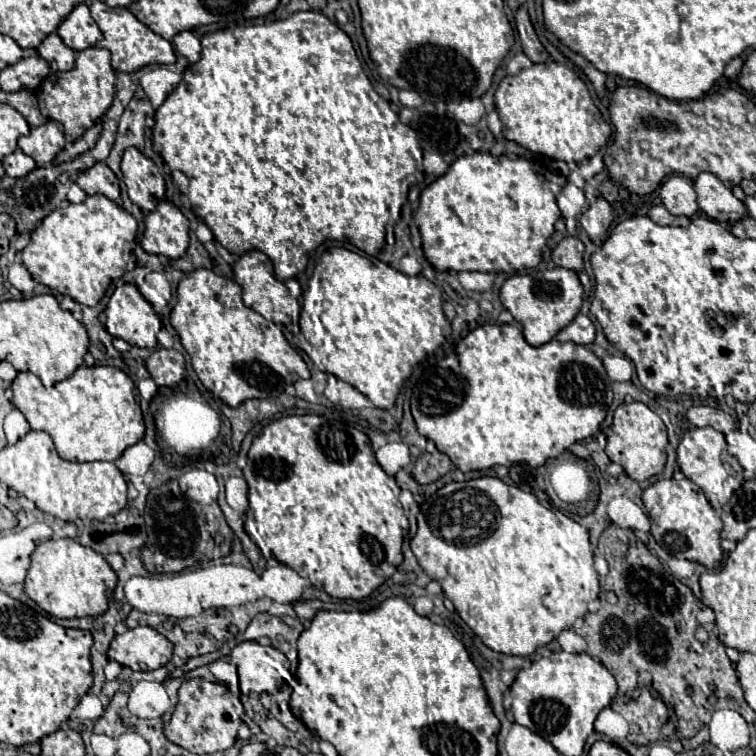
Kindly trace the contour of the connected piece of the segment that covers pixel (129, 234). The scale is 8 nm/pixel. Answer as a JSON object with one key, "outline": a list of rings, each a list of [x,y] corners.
{"outline":[[[94,194],[88,196],[82,204],[70,204],[48,214],[42,224],[32,232],[30,246],[22,250],[22,262],[36,282],[58,290],[60,294],[66,294],[80,304],[96,306],[112,280],[118,280],[129,268],[133,270],[136,267],[136,258],[131,250],[137,246],[136,228],[138,224],[132,214],[128,214],[124,208],[116,206],[102,194]]]}

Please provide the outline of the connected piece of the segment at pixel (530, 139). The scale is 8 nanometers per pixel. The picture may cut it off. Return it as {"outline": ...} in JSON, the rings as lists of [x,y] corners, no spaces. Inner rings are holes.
{"outline":[[[534,64],[514,76],[506,76],[494,96],[502,120],[502,136],[530,152],[564,162],[582,162],[604,148],[612,136],[586,84],[562,64]]]}

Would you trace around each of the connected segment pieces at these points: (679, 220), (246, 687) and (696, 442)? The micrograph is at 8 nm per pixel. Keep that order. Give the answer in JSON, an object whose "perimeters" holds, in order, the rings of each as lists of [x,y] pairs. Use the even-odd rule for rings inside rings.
{"perimeters":[[[[662,204],[660,206],[654,206],[648,216],[656,222],[656,224],[666,224],[666,226],[688,226],[688,218],[686,216],[672,216]]],[[[258,642],[238,644],[230,662],[238,668],[242,694],[276,694],[290,674],[288,658],[274,646],[260,646]]],[[[710,426],[708,428],[692,428],[690,432],[686,432],[682,442],[678,444],[676,456],[678,456],[678,466],[680,466],[682,474],[686,478],[690,478],[692,482],[696,482],[704,490],[708,502],[714,506],[716,512],[720,512],[720,508],[730,500],[734,490],[740,488],[740,484],[744,480],[744,468],[738,464],[736,458],[732,458],[728,454],[724,434]]]]}

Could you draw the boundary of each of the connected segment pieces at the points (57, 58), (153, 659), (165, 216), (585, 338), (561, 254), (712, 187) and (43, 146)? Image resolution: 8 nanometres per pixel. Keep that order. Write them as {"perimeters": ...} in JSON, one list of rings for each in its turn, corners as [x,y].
{"perimeters":[[[[50,34],[40,46],[38,46],[38,56],[42,56],[50,70],[54,72],[68,72],[74,66],[76,60],[76,52],[70,50],[58,34]]],[[[138,626],[112,640],[108,658],[132,670],[152,672],[172,658],[172,650],[174,646],[166,636],[150,626]]],[[[168,200],[160,202],[156,212],[146,214],[146,230],[140,240],[148,254],[162,254],[170,260],[184,256],[188,248],[188,220]]],[[[578,314],[564,330],[558,332],[556,340],[560,342],[574,342],[574,344],[592,344],[594,342],[594,324],[590,322],[588,316]]],[[[566,236],[552,250],[552,262],[554,262],[554,266],[562,266],[572,272],[580,272],[582,270],[582,254],[584,254],[584,244],[578,238]]],[[[702,172],[694,180],[698,206],[716,222],[738,222],[746,216],[746,206],[714,174]]],[[[48,120],[44,126],[32,128],[28,136],[22,136],[18,140],[18,146],[38,166],[46,166],[64,148],[64,142],[66,140],[64,140],[64,132],[62,132],[62,124],[56,120]]]]}

